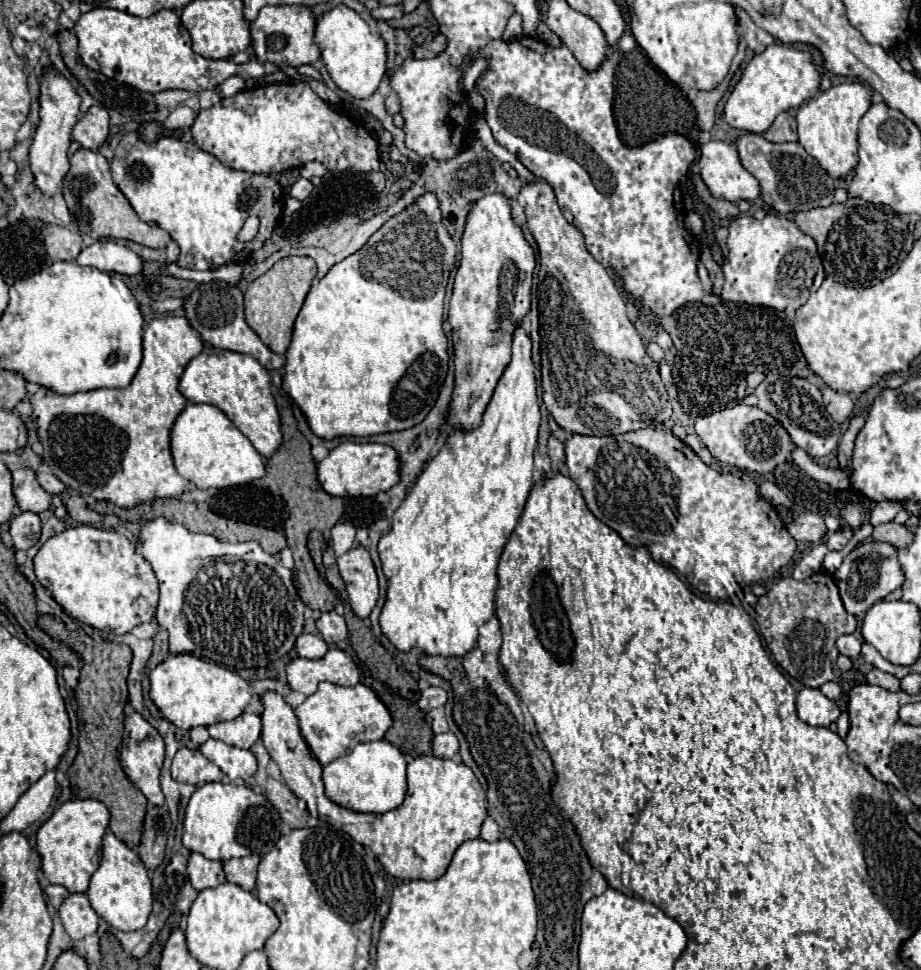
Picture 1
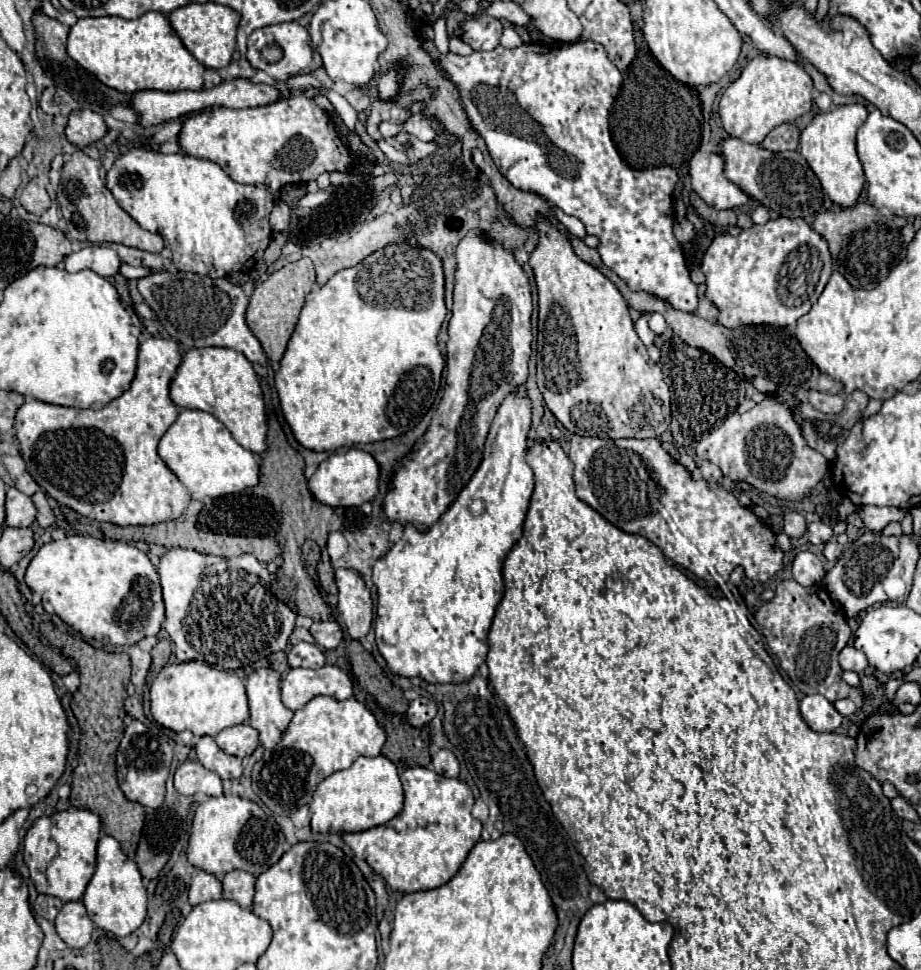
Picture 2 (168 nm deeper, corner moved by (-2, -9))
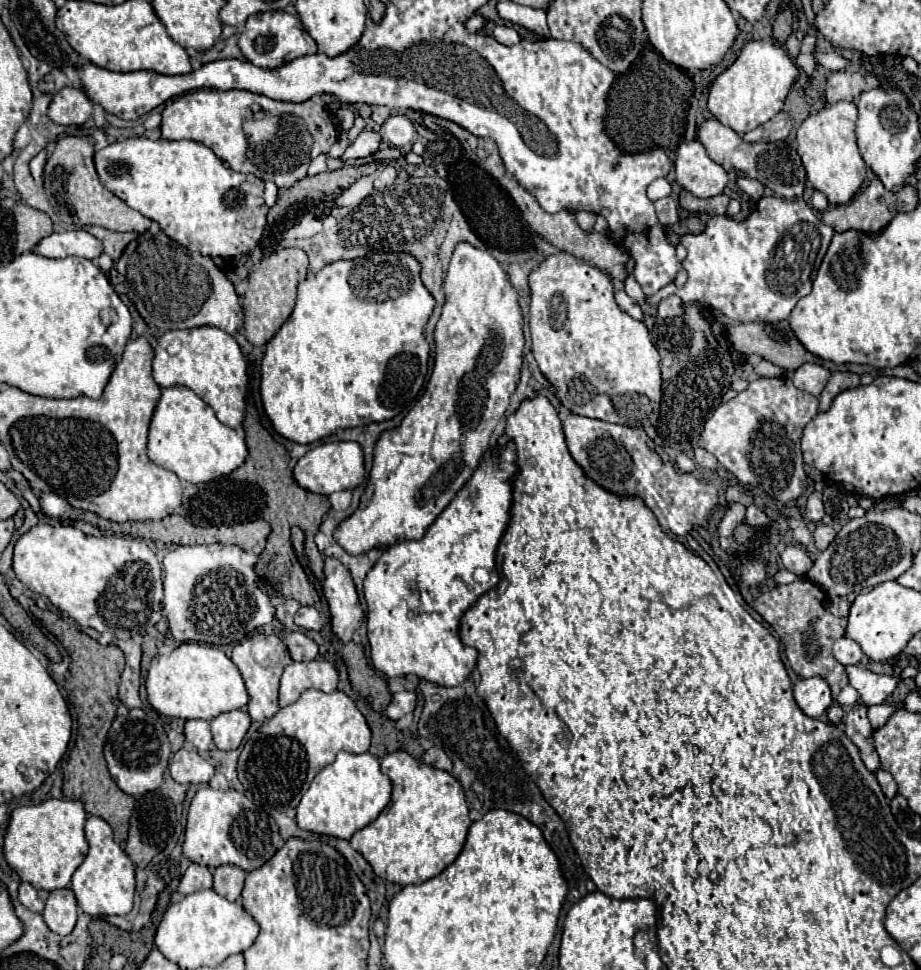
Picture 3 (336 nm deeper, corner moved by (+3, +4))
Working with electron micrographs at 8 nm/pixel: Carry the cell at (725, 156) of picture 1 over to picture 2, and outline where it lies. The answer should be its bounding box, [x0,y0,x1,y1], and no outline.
[690,151,750,209]

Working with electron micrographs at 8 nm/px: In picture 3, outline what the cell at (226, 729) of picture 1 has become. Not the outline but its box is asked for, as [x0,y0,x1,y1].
[211,710,251,750]

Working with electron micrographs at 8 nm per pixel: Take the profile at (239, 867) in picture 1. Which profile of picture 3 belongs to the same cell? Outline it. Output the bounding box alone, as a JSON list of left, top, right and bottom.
[213,866,245,900]

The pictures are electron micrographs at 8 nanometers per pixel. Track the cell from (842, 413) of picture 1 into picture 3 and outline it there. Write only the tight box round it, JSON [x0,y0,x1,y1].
[793,364,831,396]

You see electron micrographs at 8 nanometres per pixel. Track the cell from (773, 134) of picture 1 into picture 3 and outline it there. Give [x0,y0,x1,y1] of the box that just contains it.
[741,112,793,142]

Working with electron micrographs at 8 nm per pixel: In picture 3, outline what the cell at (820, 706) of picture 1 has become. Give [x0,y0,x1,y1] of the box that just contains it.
[793,676,833,718]

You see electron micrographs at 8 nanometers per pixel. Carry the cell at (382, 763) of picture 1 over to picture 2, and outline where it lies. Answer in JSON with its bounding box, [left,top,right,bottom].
[310,755,404,831]

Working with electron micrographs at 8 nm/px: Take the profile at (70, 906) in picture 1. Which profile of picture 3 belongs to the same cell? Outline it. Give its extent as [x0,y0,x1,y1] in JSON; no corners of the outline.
[41,888,77,936]

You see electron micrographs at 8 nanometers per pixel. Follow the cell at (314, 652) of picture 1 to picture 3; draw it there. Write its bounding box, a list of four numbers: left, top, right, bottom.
[285,632,317,662]

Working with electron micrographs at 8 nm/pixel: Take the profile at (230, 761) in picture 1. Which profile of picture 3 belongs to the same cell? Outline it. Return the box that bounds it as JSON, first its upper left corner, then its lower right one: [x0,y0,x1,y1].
[185,720,215,752]

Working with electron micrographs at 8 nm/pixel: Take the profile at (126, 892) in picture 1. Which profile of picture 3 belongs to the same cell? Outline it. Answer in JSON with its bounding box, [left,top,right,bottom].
[71,816,135,916]

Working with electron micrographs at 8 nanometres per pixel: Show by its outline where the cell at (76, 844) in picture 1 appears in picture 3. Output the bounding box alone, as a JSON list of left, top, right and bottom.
[3,798,89,892]

